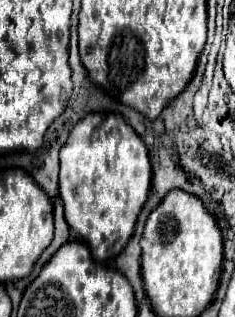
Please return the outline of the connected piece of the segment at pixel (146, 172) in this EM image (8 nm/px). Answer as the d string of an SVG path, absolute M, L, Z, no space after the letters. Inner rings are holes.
M87 114L69 134L65 146L59 152L59 194L65 206L65 218L73 232L83 236L91 248L95 260L115 258L133 234L141 206L151 190L151 162L149 150L137 132L119 114Z

